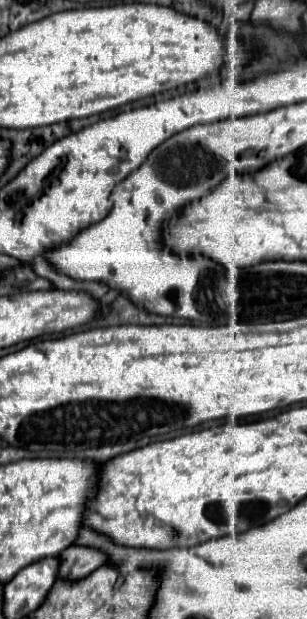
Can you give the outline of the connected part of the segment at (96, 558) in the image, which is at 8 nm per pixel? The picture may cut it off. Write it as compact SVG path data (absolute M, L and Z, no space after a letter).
M74 545L64 549L58 555L58 559L60 559L58 577L66 581L84 579L106 563L106 555L102 551L88 549L88 547L74 547Z

